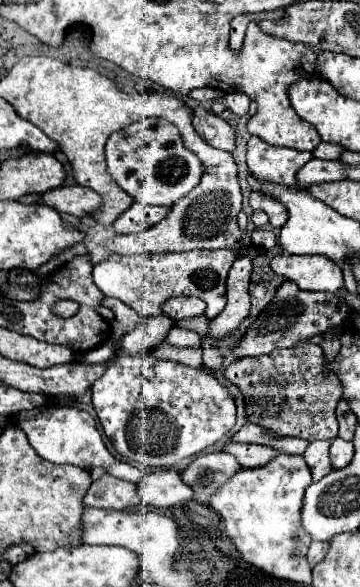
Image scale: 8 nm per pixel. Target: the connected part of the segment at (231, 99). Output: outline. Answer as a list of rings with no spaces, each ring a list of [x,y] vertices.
[[[230,91],[226,93],[226,105],[228,109],[232,109],[236,115],[244,115],[248,113],[248,105],[250,105],[250,99],[246,95],[242,95],[240,91]]]

